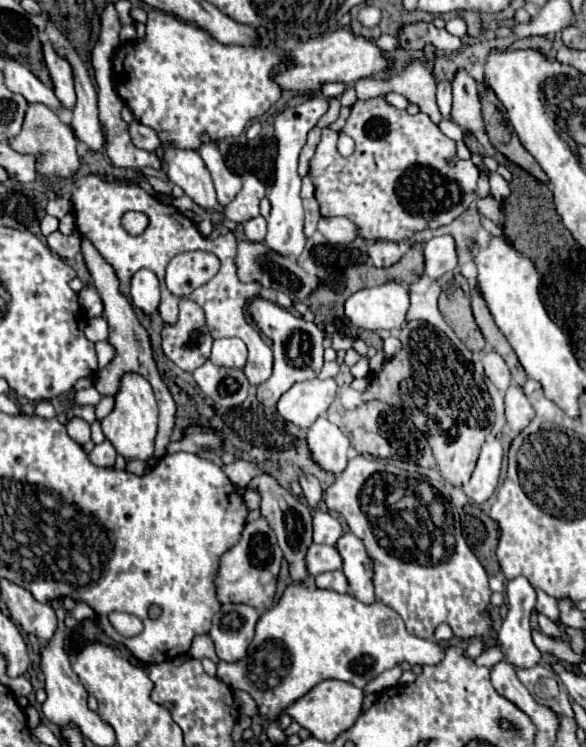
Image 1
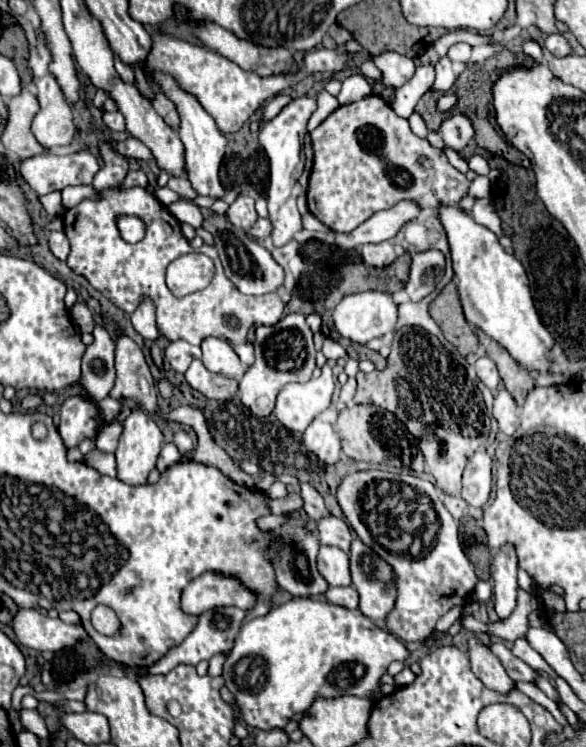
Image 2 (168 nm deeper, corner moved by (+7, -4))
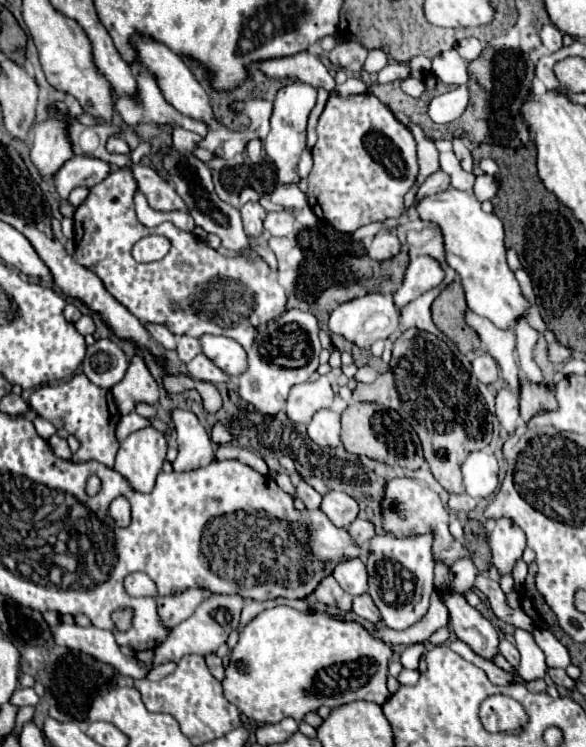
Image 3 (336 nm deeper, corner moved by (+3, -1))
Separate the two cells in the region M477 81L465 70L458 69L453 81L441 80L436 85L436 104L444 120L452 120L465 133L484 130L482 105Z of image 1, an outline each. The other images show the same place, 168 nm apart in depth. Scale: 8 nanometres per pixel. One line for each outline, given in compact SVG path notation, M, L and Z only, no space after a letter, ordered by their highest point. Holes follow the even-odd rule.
M458 69L452 81L450 119L465 133L484 130L482 105L477 92L477 81L465 70Z
M441 80L436 85L436 104L439 107L444 120L450 120L450 109L452 108L452 82Z

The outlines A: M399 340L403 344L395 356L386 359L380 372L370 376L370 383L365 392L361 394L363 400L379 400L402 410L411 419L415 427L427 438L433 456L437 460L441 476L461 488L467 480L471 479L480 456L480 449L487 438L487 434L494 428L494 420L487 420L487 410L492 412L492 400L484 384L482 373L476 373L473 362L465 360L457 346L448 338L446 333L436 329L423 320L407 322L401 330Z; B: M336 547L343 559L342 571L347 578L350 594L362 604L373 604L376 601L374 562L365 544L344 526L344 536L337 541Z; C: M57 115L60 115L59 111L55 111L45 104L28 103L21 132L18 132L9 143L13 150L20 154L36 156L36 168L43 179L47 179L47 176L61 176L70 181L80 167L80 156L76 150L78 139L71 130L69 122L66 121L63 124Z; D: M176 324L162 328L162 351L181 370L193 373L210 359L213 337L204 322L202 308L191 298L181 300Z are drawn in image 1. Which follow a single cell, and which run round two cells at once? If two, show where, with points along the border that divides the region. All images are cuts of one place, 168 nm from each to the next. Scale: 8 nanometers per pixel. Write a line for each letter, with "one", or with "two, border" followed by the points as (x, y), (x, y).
A: one
B: one
C: one
D: one

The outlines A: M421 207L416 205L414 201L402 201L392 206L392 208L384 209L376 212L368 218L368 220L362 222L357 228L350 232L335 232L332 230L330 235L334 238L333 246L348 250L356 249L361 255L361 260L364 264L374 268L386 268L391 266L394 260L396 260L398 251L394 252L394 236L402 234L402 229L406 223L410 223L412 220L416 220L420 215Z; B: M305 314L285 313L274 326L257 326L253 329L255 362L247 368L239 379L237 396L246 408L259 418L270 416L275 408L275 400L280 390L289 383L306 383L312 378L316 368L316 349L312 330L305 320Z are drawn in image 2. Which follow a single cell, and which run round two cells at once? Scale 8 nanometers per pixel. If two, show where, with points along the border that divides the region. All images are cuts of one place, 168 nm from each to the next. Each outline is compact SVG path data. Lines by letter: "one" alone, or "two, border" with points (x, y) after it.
A: two, border (393, 242), (384, 240), (366, 243), (357, 249)
B: one

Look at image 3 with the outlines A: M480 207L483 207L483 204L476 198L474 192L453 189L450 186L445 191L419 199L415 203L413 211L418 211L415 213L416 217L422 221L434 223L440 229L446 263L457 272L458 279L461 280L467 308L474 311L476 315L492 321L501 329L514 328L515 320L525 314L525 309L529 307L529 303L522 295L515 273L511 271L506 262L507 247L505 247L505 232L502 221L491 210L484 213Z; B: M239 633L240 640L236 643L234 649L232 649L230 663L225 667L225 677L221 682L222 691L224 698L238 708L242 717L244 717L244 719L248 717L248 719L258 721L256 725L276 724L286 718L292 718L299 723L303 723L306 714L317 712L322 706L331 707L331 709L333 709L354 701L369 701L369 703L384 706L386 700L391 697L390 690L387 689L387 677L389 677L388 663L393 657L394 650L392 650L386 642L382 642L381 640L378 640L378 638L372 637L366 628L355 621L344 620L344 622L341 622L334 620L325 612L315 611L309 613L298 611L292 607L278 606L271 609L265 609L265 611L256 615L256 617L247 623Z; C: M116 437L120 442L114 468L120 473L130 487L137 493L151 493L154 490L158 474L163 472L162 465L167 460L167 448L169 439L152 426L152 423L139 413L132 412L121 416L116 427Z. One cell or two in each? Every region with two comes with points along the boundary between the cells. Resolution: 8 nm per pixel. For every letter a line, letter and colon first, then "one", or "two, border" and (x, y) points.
A: one
B: one
C: two, border (151, 426), (139, 428), (120, 442)

